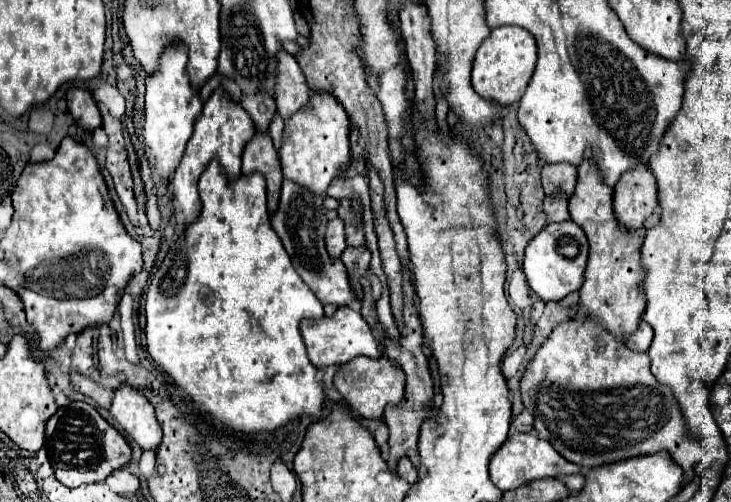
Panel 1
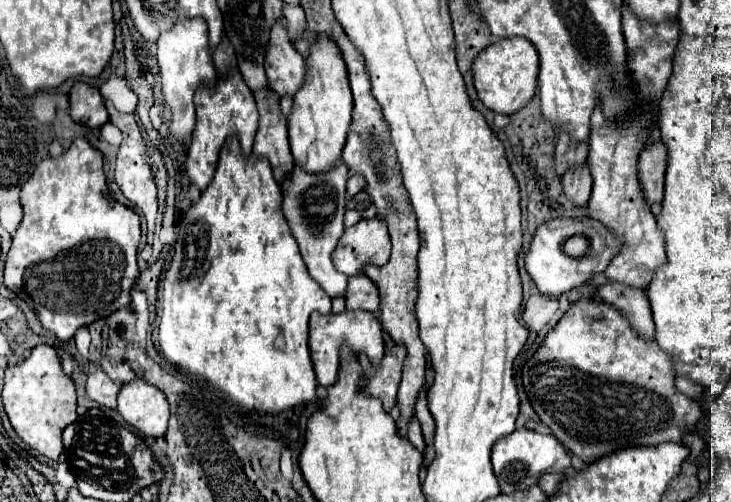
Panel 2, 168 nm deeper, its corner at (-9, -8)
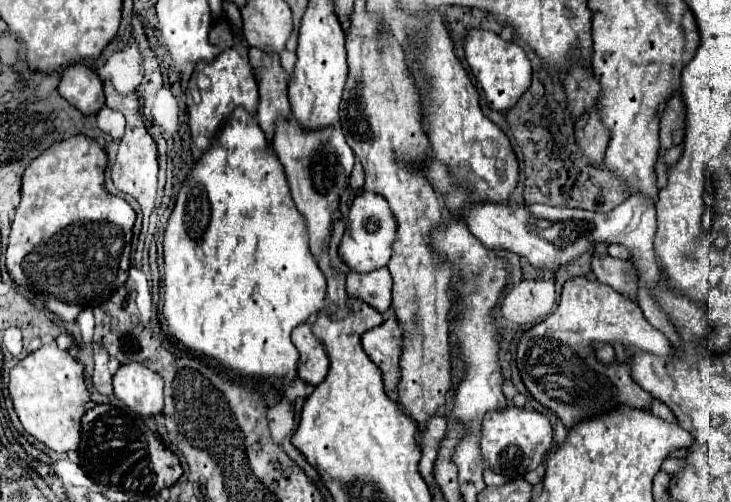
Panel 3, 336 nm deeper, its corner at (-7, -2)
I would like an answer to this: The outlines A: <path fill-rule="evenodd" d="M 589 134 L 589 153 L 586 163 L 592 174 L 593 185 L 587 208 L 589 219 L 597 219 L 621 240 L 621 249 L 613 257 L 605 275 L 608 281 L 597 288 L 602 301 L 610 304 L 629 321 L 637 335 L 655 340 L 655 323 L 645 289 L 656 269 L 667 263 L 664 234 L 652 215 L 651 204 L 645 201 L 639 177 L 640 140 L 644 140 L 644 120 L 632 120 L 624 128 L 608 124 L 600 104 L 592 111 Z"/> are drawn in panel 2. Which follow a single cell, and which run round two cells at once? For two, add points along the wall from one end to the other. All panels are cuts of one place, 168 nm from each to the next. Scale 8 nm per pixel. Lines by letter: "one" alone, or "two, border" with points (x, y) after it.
A: two, border (608, 281), (623, 282), (627, 286), (634, 286), (644, 290)

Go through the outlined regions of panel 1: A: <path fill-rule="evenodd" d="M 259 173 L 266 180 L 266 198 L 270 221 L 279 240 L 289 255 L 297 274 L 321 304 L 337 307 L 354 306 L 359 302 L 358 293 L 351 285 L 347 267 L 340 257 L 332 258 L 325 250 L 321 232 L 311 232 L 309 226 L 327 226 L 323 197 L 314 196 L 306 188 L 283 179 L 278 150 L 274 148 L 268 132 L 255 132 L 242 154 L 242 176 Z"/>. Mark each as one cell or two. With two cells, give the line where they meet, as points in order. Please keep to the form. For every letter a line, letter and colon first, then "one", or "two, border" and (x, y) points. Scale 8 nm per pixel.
A: two, border (283, 179), (278, 206), (271, 216)

